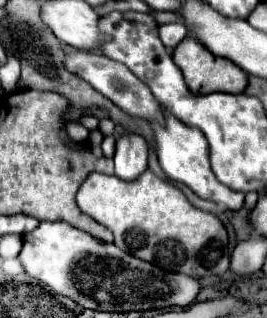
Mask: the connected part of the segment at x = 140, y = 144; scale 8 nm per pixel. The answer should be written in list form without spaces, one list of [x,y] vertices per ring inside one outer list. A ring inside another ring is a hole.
[[[128,133],[116,141],[114,155],[116,171],[114,175],[124,181],[138,179],[148,169],[148,147],[144,137],[136,133]]]

